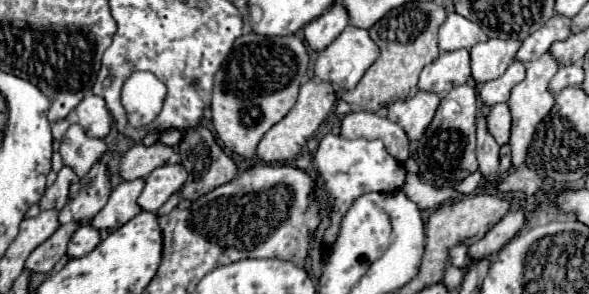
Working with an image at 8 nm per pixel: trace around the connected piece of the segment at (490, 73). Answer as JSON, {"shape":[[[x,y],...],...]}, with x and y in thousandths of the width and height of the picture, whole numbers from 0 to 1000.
{"shape":[[[830,129],[827,143],[806,150],[800,163],[800,238],[806,279],[823,286],[830,272],[847,265],[857,231],[874,204],[881,163],[885,143],[874,129]]]}

